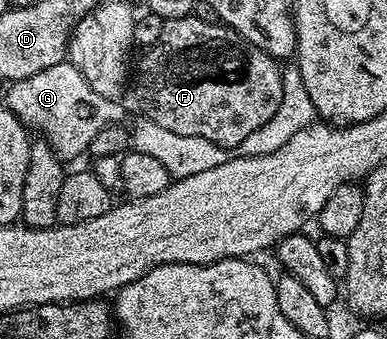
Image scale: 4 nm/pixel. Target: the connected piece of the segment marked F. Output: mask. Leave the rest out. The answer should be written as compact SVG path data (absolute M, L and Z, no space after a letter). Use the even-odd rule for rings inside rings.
M192 17L167 18L160 28L160 40L156 40L156 44L152 44L143 54L146 55L138 66L138 102L142 105L141 113L147 119L160 124L163 128L168 128L171 132L179 133L180 136L204 137L205 140L210 140L220 147L236 148L252 132L267 124L280 106L283 67L270 55L256 48L248 39L241 38L235 30L225 24L204 24L204 20L196 20Z

